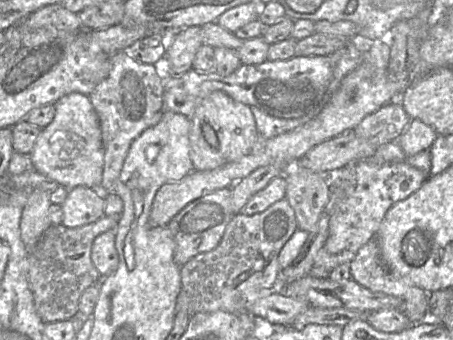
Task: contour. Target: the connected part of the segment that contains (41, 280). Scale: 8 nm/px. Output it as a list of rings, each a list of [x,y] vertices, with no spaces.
[[[103,215],[93,223],[69,228],[51,225],[29,251],[28,278],[33,294],[35,310],[44,323],[64,321],[78,313],[78,303],[82,292],[99,283],[101,276],[91,261],[91,247],[94,239],[109,230],[115,231],[120,216]]]

